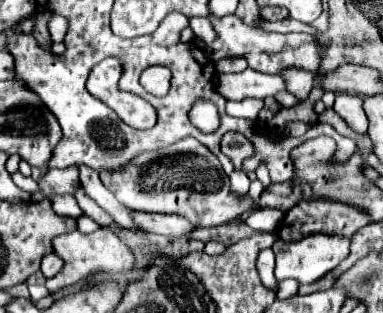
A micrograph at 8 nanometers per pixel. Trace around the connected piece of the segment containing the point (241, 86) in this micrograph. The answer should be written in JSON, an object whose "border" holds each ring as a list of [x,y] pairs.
{"border":[[[250,68],[234,74],[216,76],[216,92],[226,100],[244,100],[244,98],[266,98],[284,90],[282,80],[276,74],[258,74]]]}

